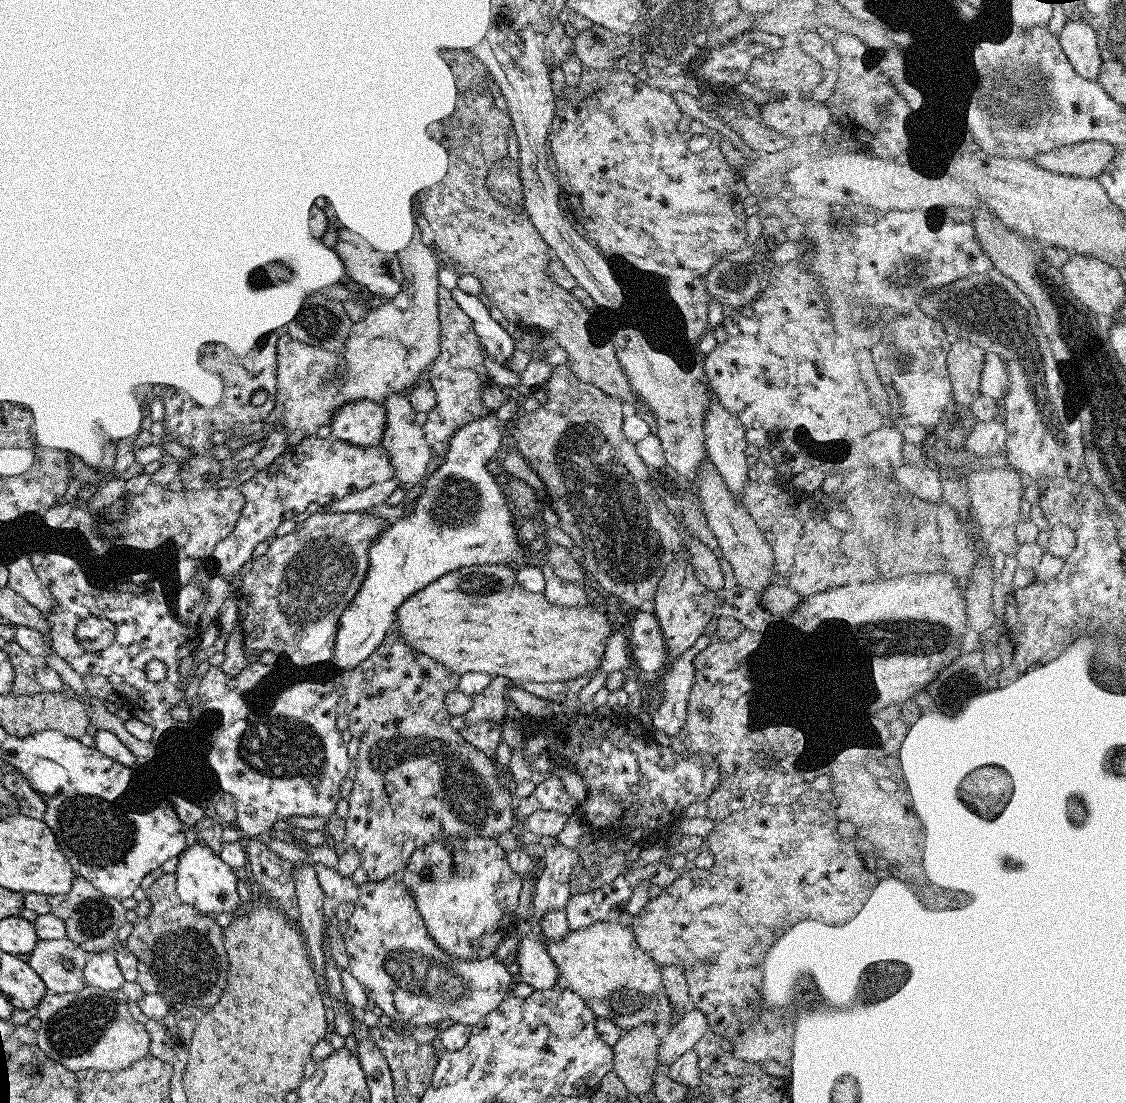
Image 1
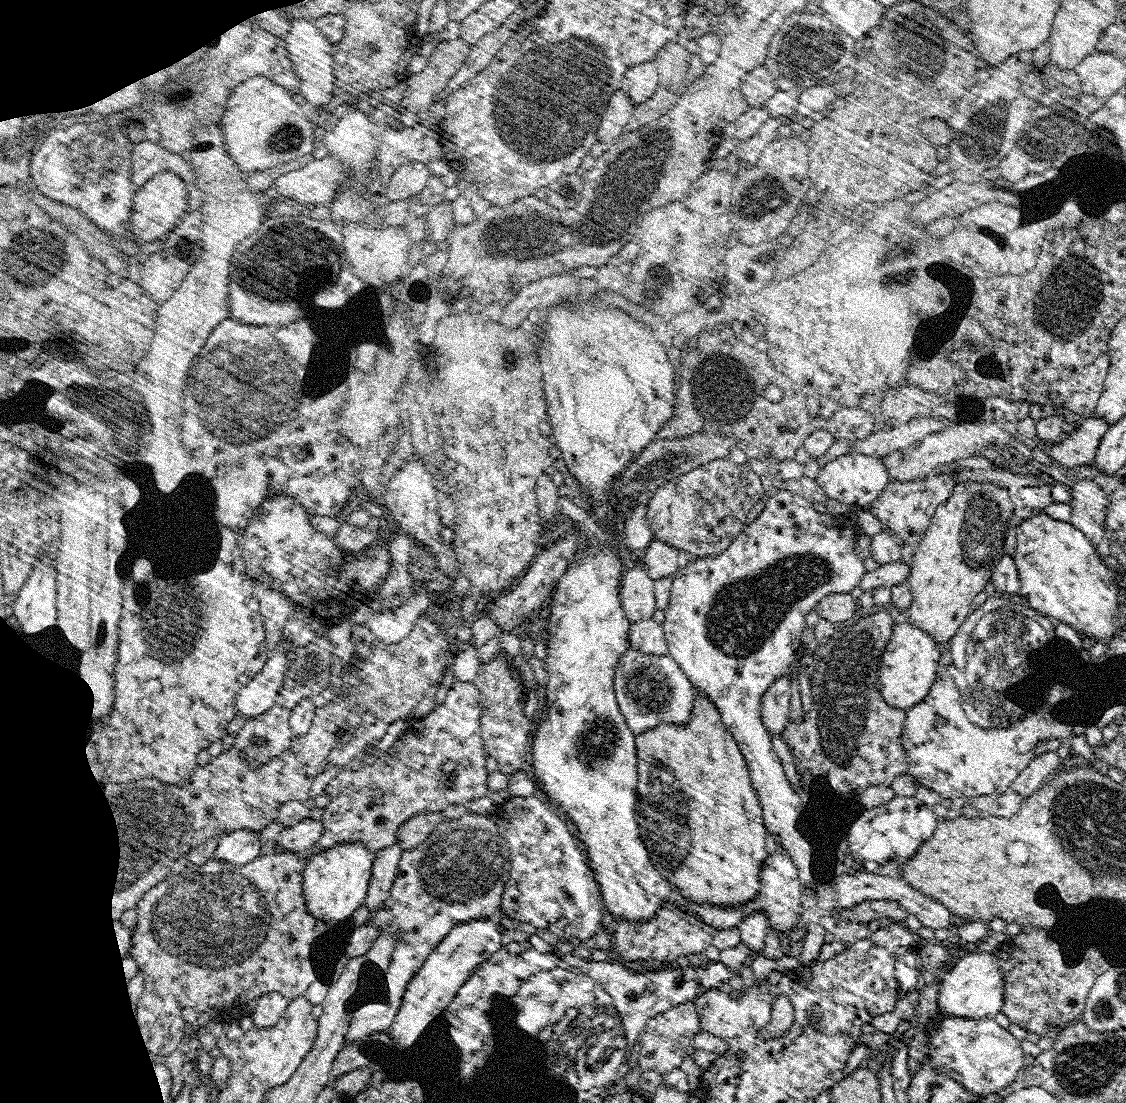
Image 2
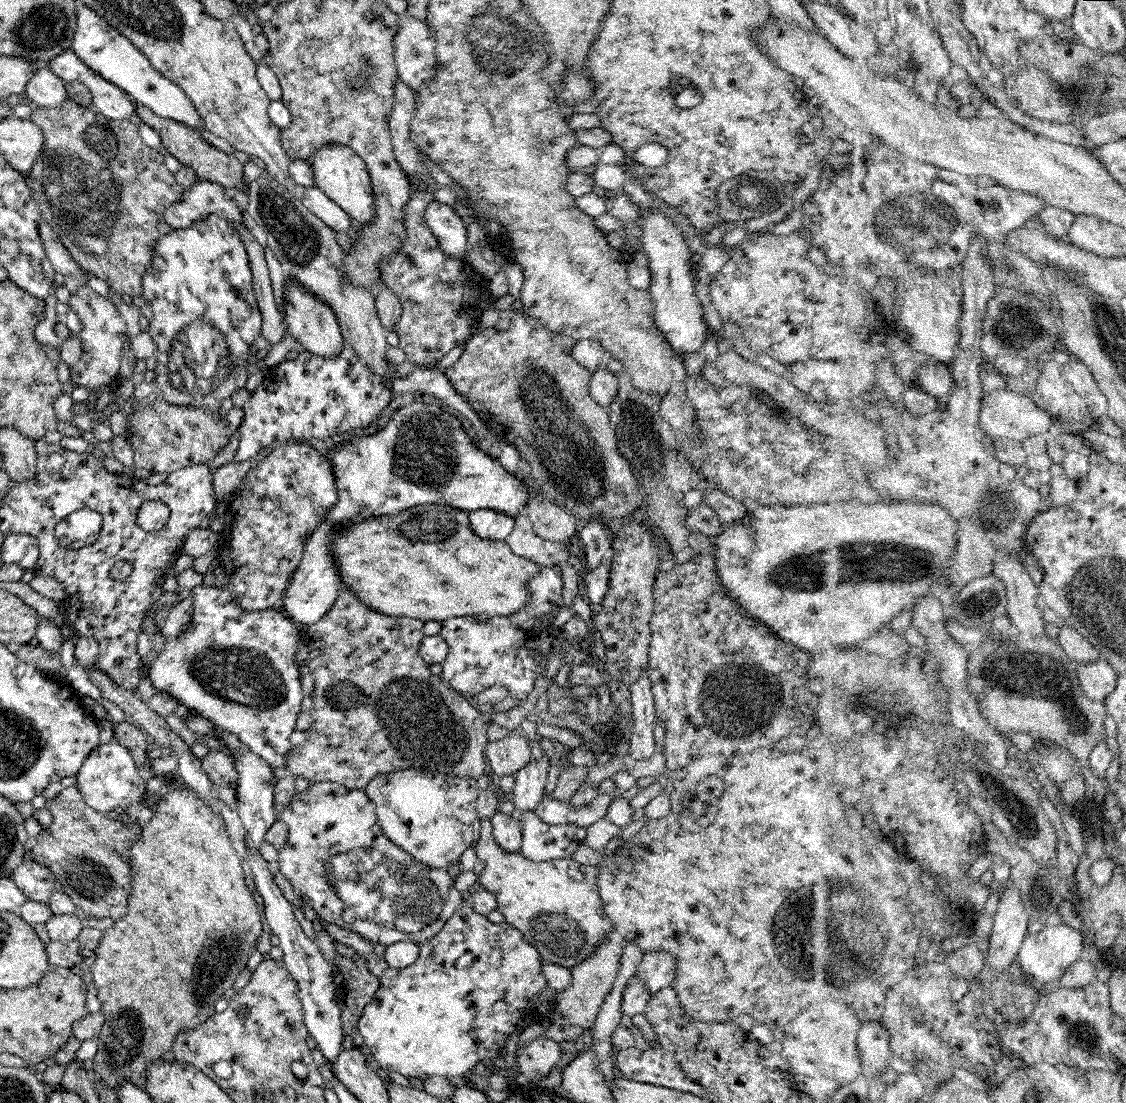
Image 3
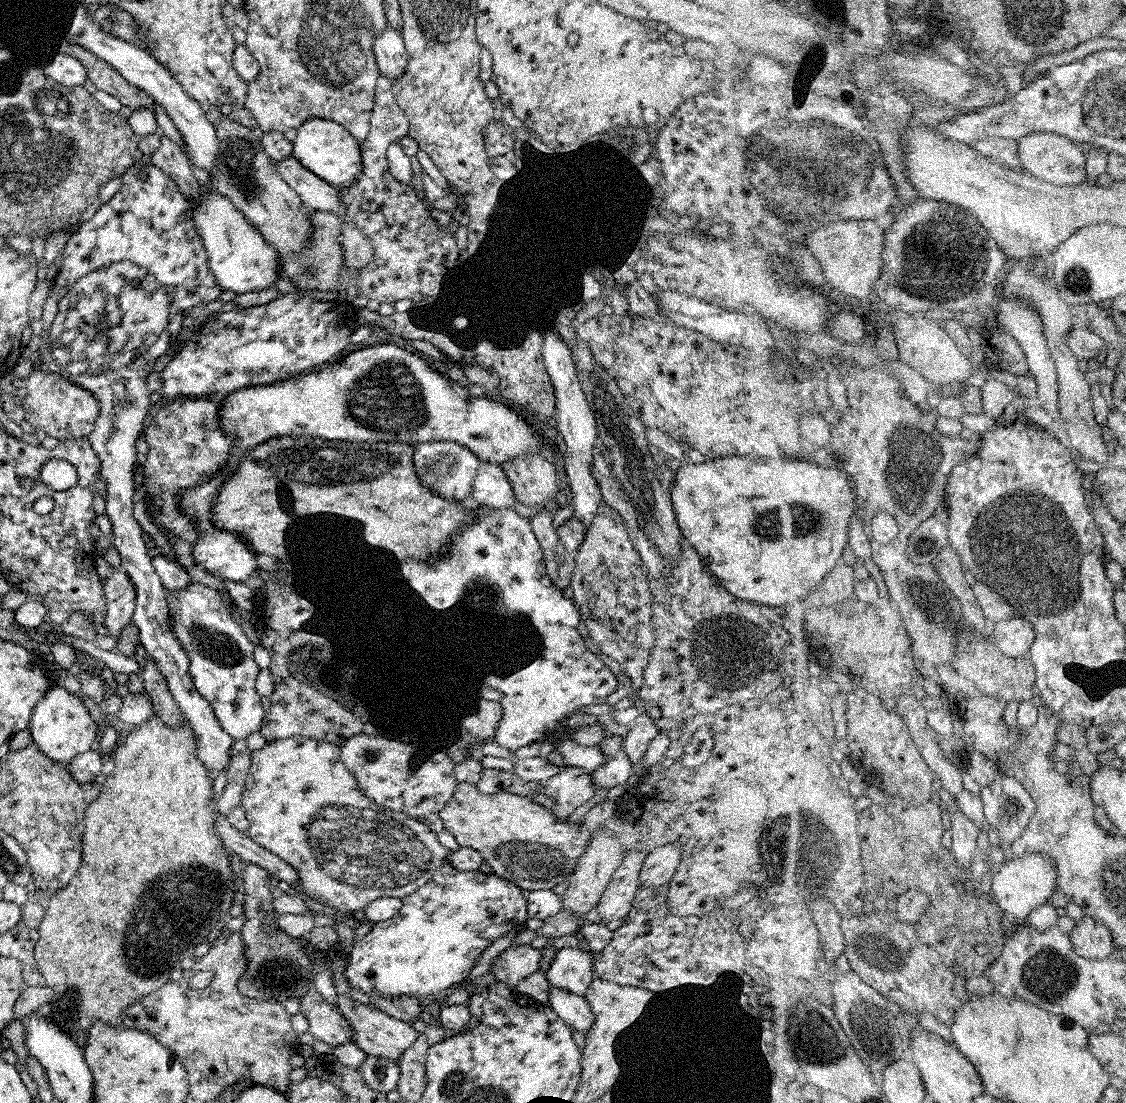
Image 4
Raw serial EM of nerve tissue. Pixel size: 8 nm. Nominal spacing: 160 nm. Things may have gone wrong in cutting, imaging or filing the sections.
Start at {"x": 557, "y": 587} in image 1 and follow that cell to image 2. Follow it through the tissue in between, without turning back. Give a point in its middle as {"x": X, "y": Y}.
{"x": 646, "y": 636}

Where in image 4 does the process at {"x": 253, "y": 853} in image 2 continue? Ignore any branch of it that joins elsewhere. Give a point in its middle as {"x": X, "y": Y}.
{"x": 390, "y": 53}

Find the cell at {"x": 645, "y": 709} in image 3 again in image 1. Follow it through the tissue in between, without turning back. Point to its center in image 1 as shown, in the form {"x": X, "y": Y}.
{"x": 669, "y": 720}

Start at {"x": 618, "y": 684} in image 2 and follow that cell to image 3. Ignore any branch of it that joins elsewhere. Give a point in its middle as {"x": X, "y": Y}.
{"x": 491, "y": 525}

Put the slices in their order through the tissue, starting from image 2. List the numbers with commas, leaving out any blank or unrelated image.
2, 4, 3, 1

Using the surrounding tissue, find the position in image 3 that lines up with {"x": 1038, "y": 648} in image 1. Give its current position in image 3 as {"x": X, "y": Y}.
{"x": 1057, "y": 570}

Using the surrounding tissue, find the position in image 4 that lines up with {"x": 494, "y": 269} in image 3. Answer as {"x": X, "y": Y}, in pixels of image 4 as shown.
{"x": 445, "y": 222}

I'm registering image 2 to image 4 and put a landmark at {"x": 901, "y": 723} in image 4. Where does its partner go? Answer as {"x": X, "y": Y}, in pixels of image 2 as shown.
{"x": 748, "y": 186}

